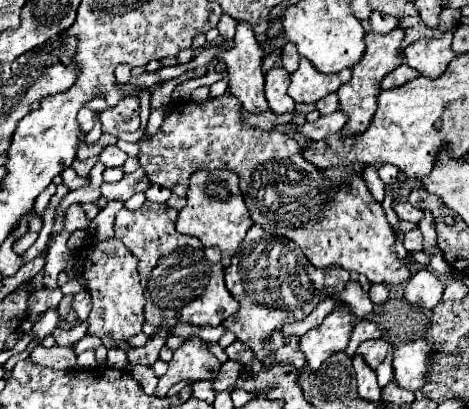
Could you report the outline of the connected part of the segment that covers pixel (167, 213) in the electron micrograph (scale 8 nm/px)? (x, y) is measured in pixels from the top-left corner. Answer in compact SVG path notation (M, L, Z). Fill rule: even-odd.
M146 201L138 211L122 209L116 215L116 237L138 257L140 277L144 285L144 317L156 327L174 327L176 323L210 325L216 327L240 305L224 285L224 267L220 263L218 249L206 249L196 237L188 237L176 231L178 211L168 205L156 205Z

